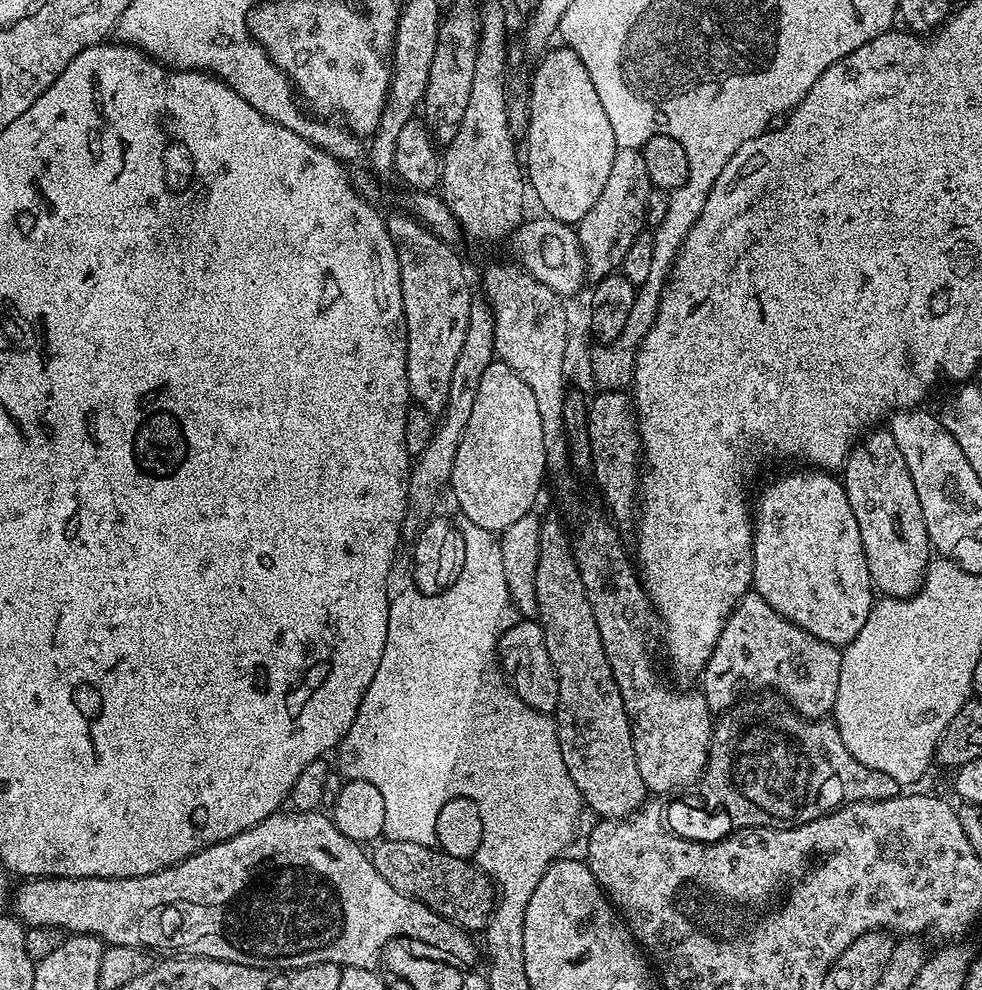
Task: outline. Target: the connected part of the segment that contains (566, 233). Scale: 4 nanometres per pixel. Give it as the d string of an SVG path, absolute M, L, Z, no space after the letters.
M543 214L537 216L537 220L525 219L512 233L510 243L516 247L515 259L535 280L550 286L550 290L554 290L559 296L571 298L583 284L586 284L580 233L573 225L558 222L553 216Z

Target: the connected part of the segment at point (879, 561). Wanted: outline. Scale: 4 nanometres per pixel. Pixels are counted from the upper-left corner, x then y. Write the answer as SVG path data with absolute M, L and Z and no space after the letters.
M887 427L865 431L853 444L842 469L842 483L846 498L850 498L850 510L854 510L854 518L858 518L873 589L885 597L898 600L913 596L924 582L924 572L930 559L926 518L922 518L922 502L918 502L918 490L914 490L914 478L910 478L910 470L906 470L902 450L898 450L898 442L894 442L894 434Z

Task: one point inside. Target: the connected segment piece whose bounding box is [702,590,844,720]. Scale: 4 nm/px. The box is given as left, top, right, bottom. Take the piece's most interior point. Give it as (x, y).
(758, 647)

